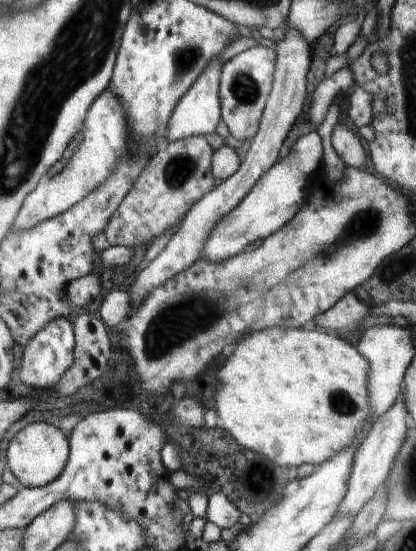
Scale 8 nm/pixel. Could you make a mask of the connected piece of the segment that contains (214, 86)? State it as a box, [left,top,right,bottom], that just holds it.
[168,25,240,142]

